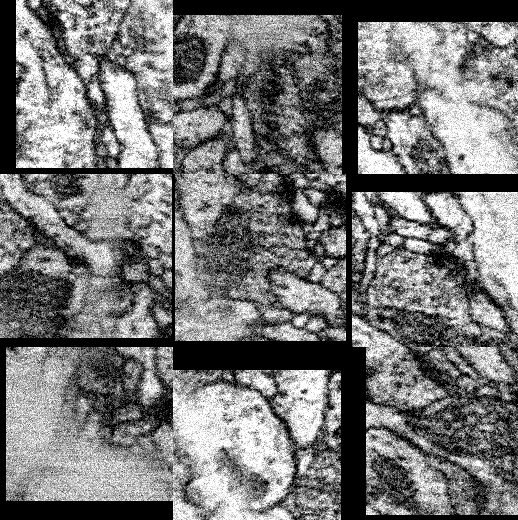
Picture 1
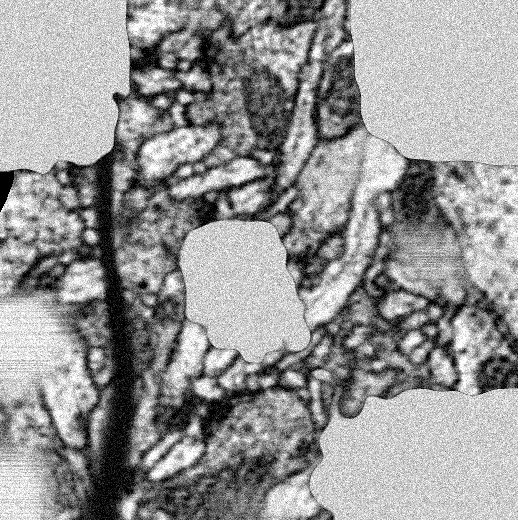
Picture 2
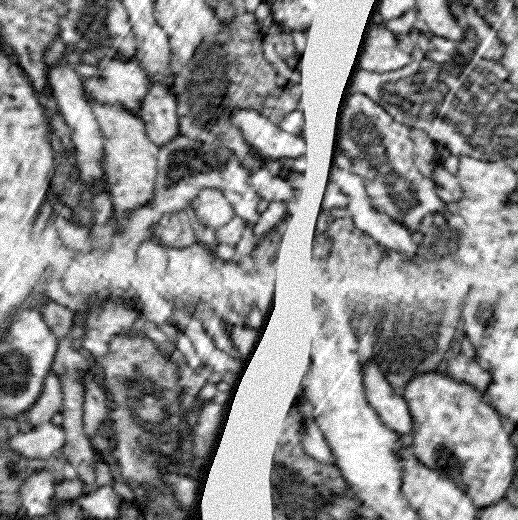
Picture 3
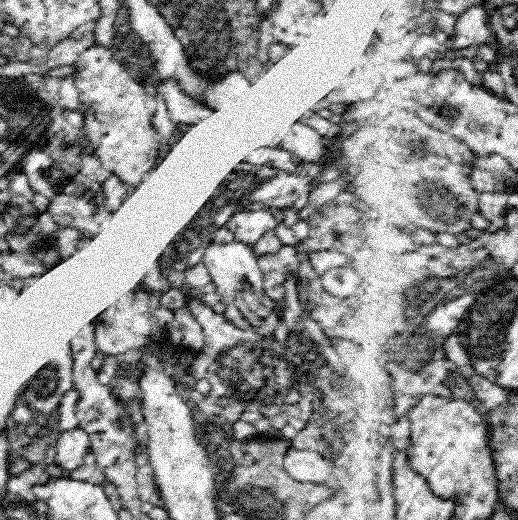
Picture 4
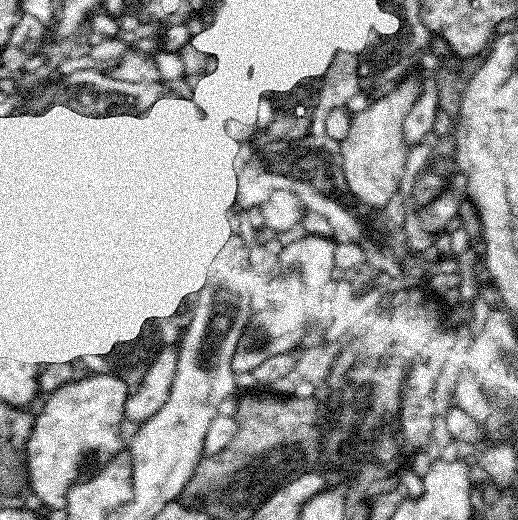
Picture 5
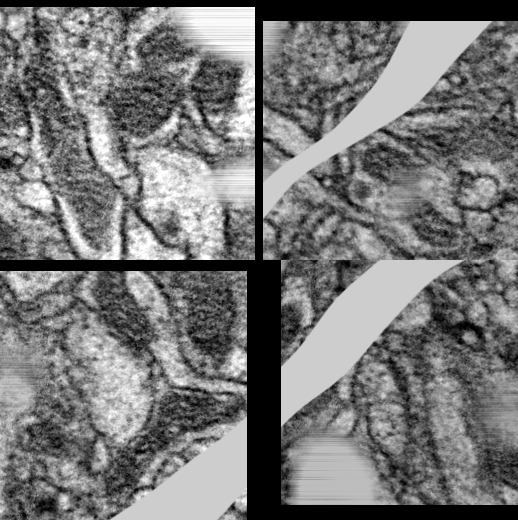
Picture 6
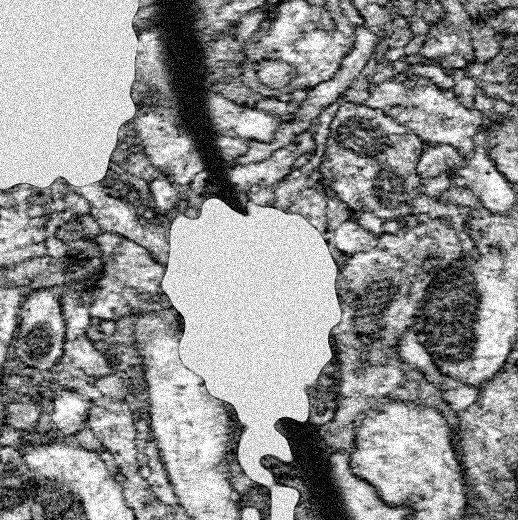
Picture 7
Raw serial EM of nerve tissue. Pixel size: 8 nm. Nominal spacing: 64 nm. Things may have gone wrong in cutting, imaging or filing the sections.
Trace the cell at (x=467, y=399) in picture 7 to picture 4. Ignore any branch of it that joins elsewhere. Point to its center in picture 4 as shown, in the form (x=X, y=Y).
(x=491, y=395)

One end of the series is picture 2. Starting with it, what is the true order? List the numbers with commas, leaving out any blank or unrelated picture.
2, 1, 3, 5, 6, 4, 7

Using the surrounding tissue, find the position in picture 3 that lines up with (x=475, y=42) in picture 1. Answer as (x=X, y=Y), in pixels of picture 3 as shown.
(x=268, y=210)

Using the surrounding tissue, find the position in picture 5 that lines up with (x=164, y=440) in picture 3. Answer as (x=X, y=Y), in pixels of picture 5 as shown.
(x=351, y=430)

